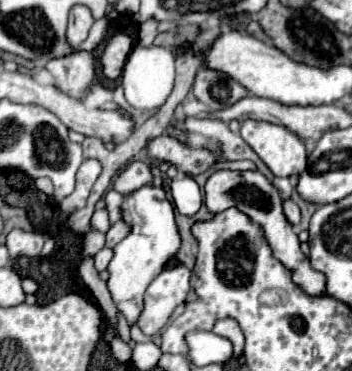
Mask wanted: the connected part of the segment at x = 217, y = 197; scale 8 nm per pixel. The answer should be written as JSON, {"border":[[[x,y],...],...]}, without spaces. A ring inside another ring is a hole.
{"border":[[[215,171],[207,183],[205,183],[205,205],[211,215],[217,215],[219,211],[225,211],[227,207],[237,207],[243,211],[253,223],[257,223],[263,229],[263,235],[273,251],[273,255],[287,265],[293,271],[293,281],[309,295],[323,295],[325,293],[325,275],[319,271],[313,271],[305,255],[299,247],[299,237],[295,233],[295,227],[287,221],[283,207],[281,207],[281,195],[277,187],[259,171]]]}

